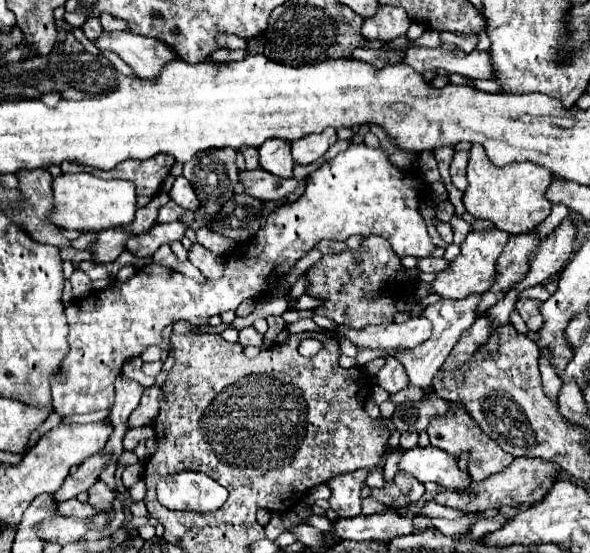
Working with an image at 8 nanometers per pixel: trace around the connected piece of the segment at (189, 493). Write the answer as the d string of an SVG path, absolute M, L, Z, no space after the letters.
M179 472L157 482L157 500L169 510L213 512L227 500L227 490L201 472Z

